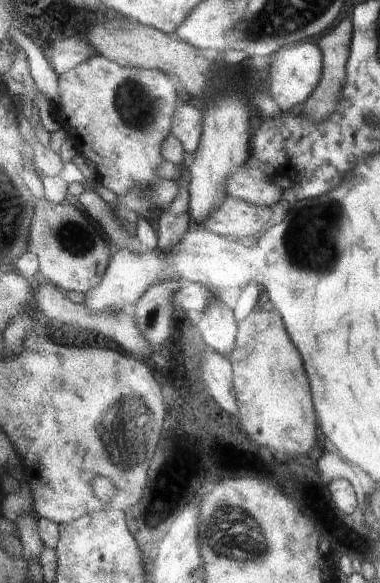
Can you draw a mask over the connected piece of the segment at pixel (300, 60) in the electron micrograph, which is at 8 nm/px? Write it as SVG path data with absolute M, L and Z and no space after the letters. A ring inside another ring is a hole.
M305 41L288 44L276 54L276 58L270 66L271 84L269 92L283 112L292 112L297 104L305 106L312 94L318 90L322 84L322 78L324 78L324 57L324 52L322 52L319 43L314 44L314 42Z

